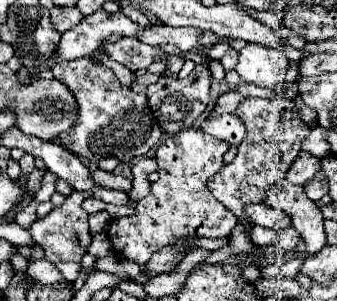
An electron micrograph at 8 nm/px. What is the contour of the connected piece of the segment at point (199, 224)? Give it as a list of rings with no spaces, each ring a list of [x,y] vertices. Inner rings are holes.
[[[185,129],[175,137],[163,139],[155,149],[159,161],[159,179],[151,183],[151,191],[137,203],[133,215],[117,217],[109,225],[109,239],[119,257],[131,259],[141,267],[147,265],[149,257],[173,245],[183,237],[229,237],[237,225],[237,217],[217,201],[207,189],[207,179],[223,167],[223,155],[231,145],[201,129]]]

